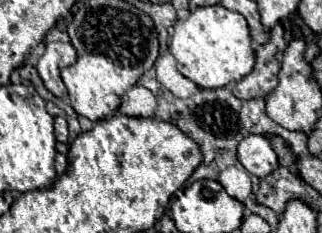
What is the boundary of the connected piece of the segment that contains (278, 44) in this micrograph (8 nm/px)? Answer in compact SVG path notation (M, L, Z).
M282 23L272 29L268 43L256 49L256 65L250 75L230 85L232 93L240 99L256 99L272 93L278 85L278 71L282 65L282 55L286 49L286 35Z

